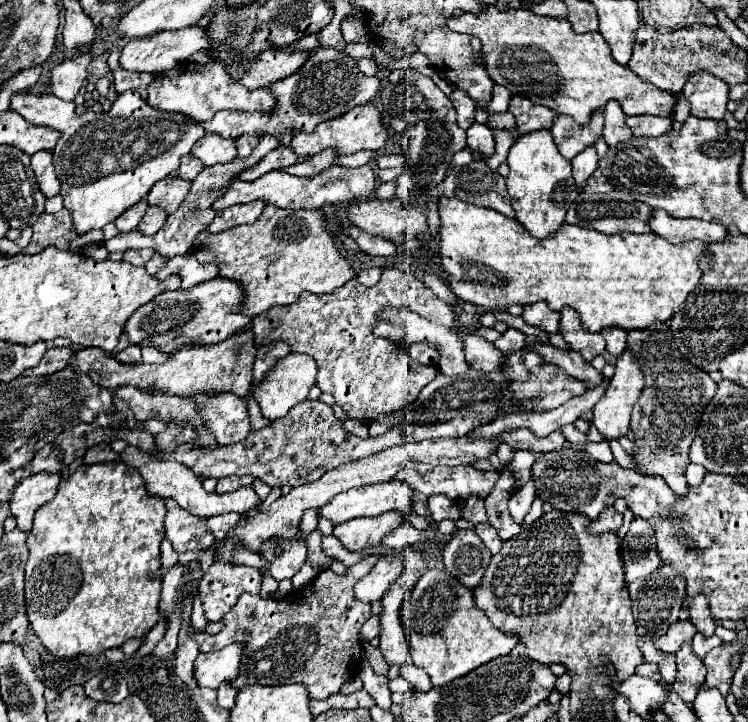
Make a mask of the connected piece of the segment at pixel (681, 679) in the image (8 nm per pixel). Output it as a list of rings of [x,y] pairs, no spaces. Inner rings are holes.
[[[686,642],[680,652],[676,654],[676,664],[678,664],[678,676],[676,682],[672,684],[672,690],[684,700],[692,704],[692,698],[696,698],[704,676],[706,676],[706,668],[702,664],[702,660],[692,652],[690,642]]]

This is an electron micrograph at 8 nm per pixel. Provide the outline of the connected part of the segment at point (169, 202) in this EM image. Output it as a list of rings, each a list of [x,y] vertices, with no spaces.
[[[168,176],[160,182],[156,182],[156,186],[152,186],[152,190],[148,192],[148,204],[152,206],[160,206],[164,210],[168,210],[168,214],[172,214],[180,202],[186,198],[190,190],[190,182],[178,178],[178,176]]]

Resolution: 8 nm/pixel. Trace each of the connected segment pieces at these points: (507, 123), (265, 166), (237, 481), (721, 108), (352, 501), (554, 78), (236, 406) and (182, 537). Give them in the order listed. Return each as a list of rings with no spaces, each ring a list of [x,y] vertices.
[[[490,112],[490,118],[488,118],[488,126],[492,130],[508,130],[512,134],[514,140],[520,138],[520,132],[516,130],[516,124],[514,124],[514,118],[512,118],[512,112]]]
[[[278,146],[276,150],[268,152],[254,168],[244,170],[244,174],[240,174],[238,178],[240,178],[240,180],[246,180],[246,182],[252,182],[252,180],[262,178],[264,174],[268,174],[268,172],[272,172],[272,170],[282,170],[282,168],[286,168],[286,166],[292,166],[292,164],[304,162],[304,160],[308,160],[308,156],[304,156],[304,158],[296,156],[290,146]]]
[[[228,476],[228,478],[220,478],[218,486],[216,486],[216,492],[218,494],[232,492],[232,490],[242,488],[242,486],[252,486],[252,482],[254,482],[252,476]]]
[[[708,72],[690,74],[682,94],[692,104],[690,112],[694,116],[724,120],[726,102],[728,102],[728,86],[720,78],[714,78]]]
[[[392,478],[390,482],[382,482],[382,484],[374,484],[374,486],[364,486],[364,488],[352,488],[348,492],[338,494],[336,498],[332,498],[332,502],[328,502],[328,506],[322,506],[318,510],[320,518],[328,518],[332,524],[342,524],[348,522],[352,518],[362,518],[362,516],[378,516],[384,514],[388,510],[400,510],[414,528],[418,530],[426,530],[428,528],[428,518],[422,518],[418,514],[414,514],[412,510],[412,498],[414,498],[414,488],[408,486],[406,482]]]
[[[490,6],[478,16],[464,12],[450,18],[448,28],[474,34],[482,40],[486,68],[496,84],[506,86],[512,94],[548,106],[556,114],[566,114],[580,126],[588,124],[592,114],[602,110],[612,98],[628,116],[654,114],[670,118],[674,114],[676,94],[640,80],[628,66],[620,66],[612,58],[610,46],[600,32],[576,34],[566,18],[544,18],[530,10],[496,12]]]
[[[190,394],[188,398],[196,404],[198,416],[220,446],[240,442],[252,430],[246,402],[236,394]]]
[[[166,504],[166,538],[172,542],[176,552],[184,550],[204,550],[210,548],[216,538],[208,530],[208,518],[196,518],[182,510],[178,504]]]

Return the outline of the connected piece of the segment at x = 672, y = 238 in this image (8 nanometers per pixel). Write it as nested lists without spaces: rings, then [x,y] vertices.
[[[654,210],[650,220],[652,232],[666,238],[672,244],[682,244],[688,240],[702,240],[706,244],[722,242],[728,230],[722,224],[696,220],[696,218],[672,218],[664,210]]]

